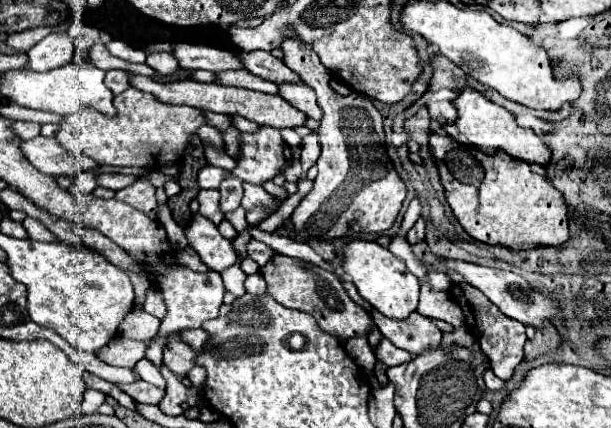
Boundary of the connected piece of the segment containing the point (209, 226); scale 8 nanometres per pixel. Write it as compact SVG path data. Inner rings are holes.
M193 214L191 224L185 228L185 236L189 246L197 250L201 260L215 272L223 272L225 268L237 264L237 256L231 248L231 242L223 238L213 222L207 218Z

